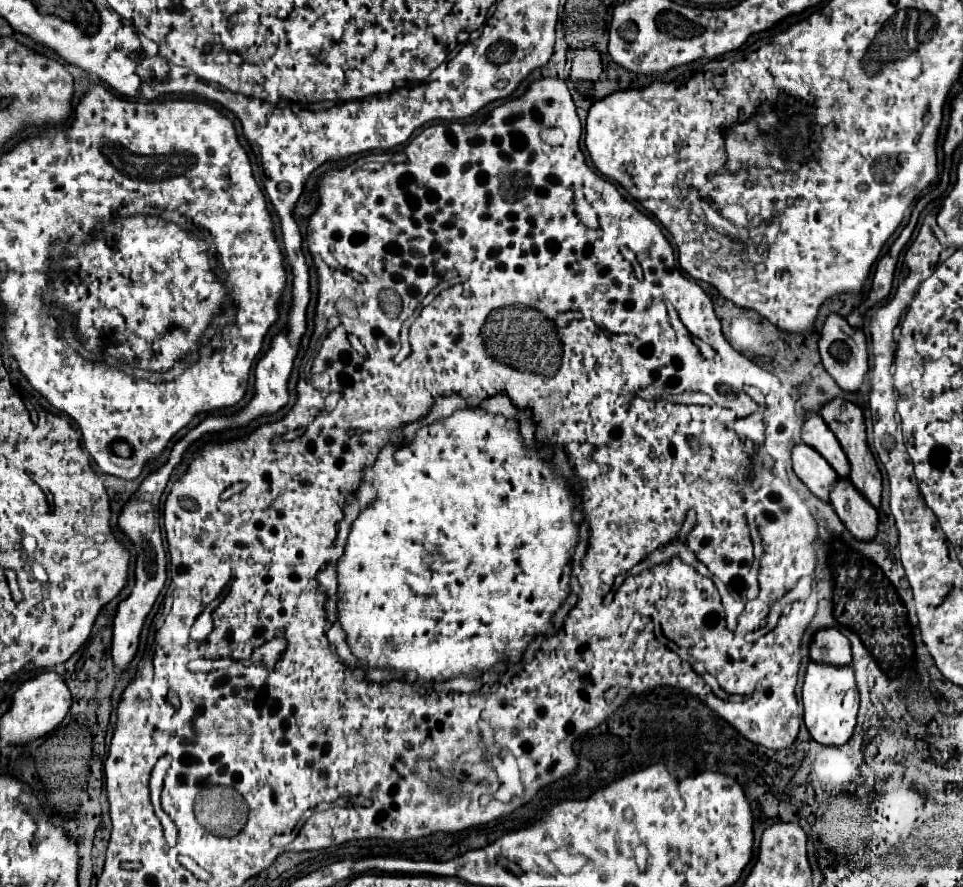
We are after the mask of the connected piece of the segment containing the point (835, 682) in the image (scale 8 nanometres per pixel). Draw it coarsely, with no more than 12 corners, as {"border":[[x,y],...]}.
{"border":[[809,662],[805,726],[817,742],[845,744],[859,692],[853,668]]}

